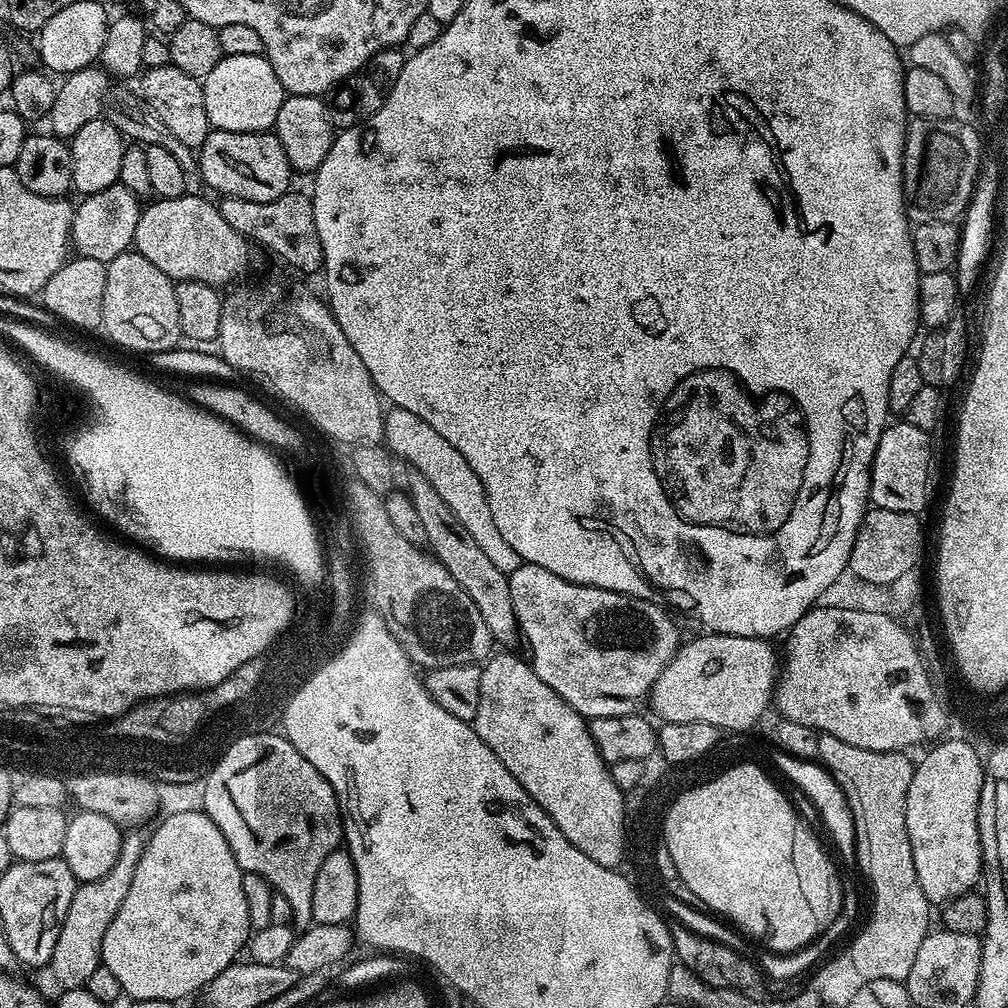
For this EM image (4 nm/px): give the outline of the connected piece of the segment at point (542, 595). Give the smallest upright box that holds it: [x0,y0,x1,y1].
[507,562,682,718]

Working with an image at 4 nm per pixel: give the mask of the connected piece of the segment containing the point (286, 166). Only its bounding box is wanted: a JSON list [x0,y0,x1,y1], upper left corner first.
[198,128,294,202]

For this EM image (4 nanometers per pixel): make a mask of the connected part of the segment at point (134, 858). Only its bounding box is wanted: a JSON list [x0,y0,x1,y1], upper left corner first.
[50,831,146,989]

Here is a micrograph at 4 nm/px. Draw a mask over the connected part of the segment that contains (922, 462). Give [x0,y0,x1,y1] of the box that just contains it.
[868,422,932,513]

